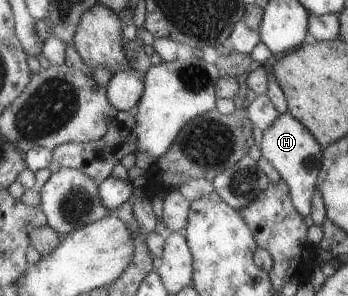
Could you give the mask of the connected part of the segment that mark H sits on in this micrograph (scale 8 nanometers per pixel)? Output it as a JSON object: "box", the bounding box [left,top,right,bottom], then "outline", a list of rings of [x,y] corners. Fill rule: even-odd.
{"box":[259,112,325,217],"outline":[[[290,112],[283,113],[263,134],[259,148],[262,157],[267,159],[290,186],[294,205],[298,211],[306,217],[311,215],[314,195],[317,194],[317,183],[321,174],[321,163],[325,158],[325,150],[316,136],[306,127],[306,124],[298,121]]]}

